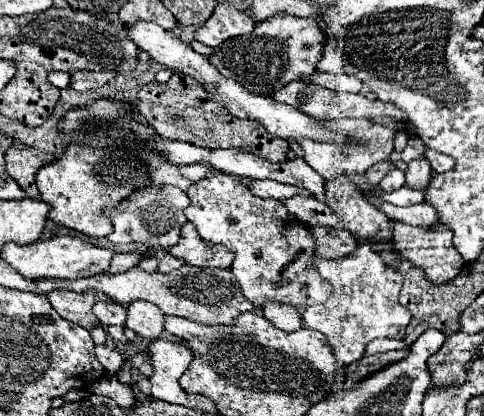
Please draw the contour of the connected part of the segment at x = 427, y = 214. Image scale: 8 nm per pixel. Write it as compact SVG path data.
M369 194L367 200L377 206L381 212L385 212L391 220L399 220L399 222L405 222L405 224L411 224L411 226L433 226L439 222L439 216L437 216L437 210L431 210L429 204L421 202L421 204L413 204L413 206L407 206L407 208L399 208L395 204L387 204L383 198L375 196L375 194Z

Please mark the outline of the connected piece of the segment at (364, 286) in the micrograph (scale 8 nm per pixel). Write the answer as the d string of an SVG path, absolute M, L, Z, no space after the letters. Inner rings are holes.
M359 244L359 248L341 262L315 258L315 266L339 292L321 306L307 306L303 312L303 326L325 334L343 364L359 360L365 346L375 338L403 340L411 312L399 304L399 290L404 280L400 270L386 266L378 253L365 244Z

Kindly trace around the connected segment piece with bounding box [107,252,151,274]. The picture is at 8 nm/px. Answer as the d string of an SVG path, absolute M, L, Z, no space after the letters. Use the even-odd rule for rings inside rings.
M127 252L127 254L115 254L113 260L111 260L111 268L107 270L109 274L115 274L115 272L123 272L123 270L129 270L133 266L137 266L143 258L151 256L151 252Z

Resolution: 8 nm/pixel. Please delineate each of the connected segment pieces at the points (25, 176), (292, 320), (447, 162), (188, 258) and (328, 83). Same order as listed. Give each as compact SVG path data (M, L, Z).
M13 144L7 154L5 154L5 162L7 162L7 174L25 190L27 196L37 198L37 184L35 184L35 174L41 166L53 162L55 156L47 154L43 150L31 148L31 146L17 146Z
M267 302L267 304L263 304L263 316L267 320L271 320L273 326L277 326L279 330L285 330L285 332L293 332L293 330L301 328L301 316L299 316L297 308L293 308L291 304Z
M425 150L425 156L427 156L433 172L437 172L437 174L449 172L449 170L453 170L453 166L455 166L455 160L453 160L451 156L441 154L441 152L435 152L435 150Z
M187 222L181 228L179 242L175 246L171 246L167 252L177 258L183 258L187 264L199 266L199 268L203 268L203 266L229 268L233 264L233 254L225 246L199 238L199 234L191 222Z
M315 72L309 76L309 82L337 90L337 92L361 92L363 84L357 78L351 78L347 74L329 74L329 72Z

